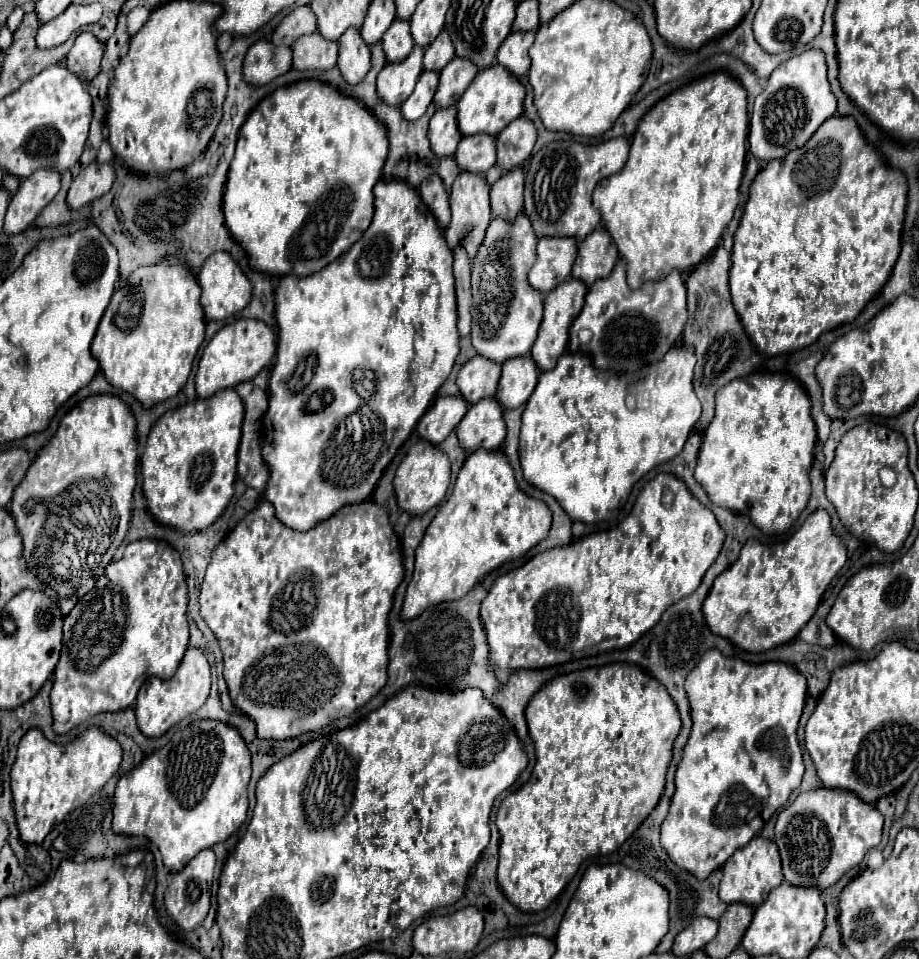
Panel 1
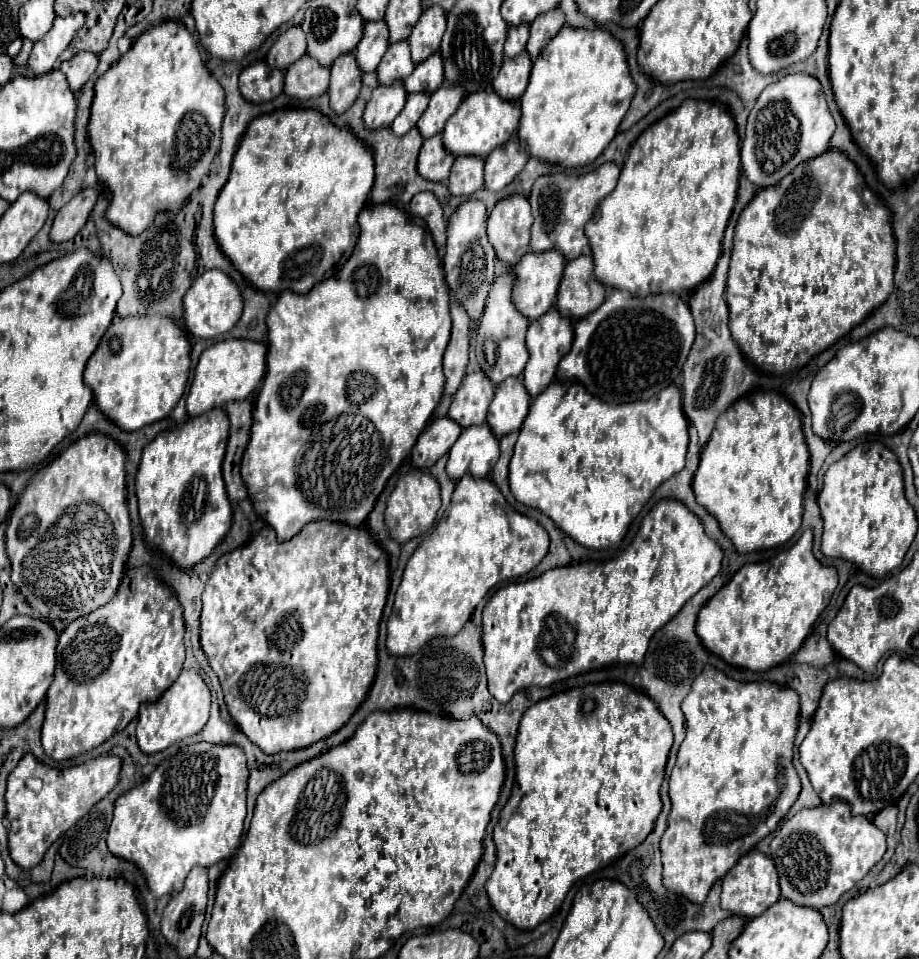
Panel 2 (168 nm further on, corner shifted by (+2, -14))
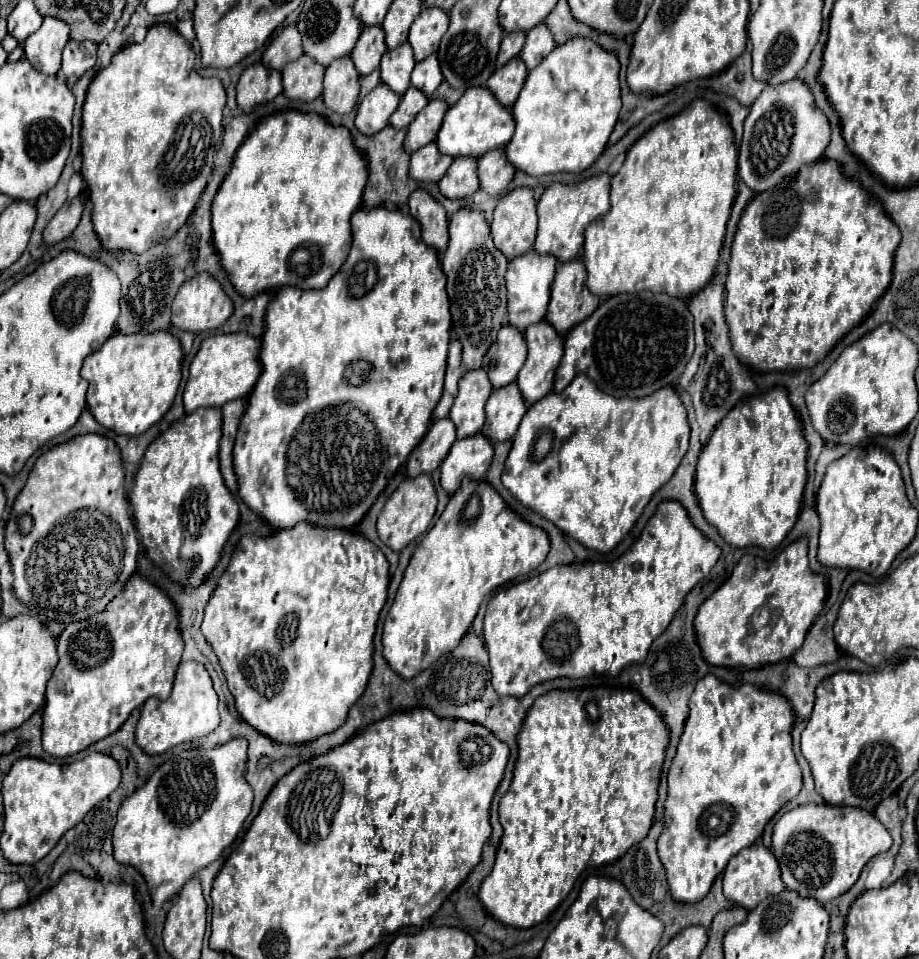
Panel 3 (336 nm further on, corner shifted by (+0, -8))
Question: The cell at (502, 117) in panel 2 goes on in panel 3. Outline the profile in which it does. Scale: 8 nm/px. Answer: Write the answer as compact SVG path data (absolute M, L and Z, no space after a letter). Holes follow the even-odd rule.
M471 87L463 93L463 97L445 113L443 125L437 133L437 147L439 153L451 155L451 157L475 157L479 159L491 149L507 145L511 139L515 123L511 121L511 111L499 101L495 101L495 95L487 87Z

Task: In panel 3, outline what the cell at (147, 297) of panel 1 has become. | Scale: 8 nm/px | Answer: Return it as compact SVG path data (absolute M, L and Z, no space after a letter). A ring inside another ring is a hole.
M151 333L151 335L113 335L103 343L103 347L89 357L85 357L81 367L81 377L89 383L87 407L91 409L97 423L113 429L119 435L141 435L151 425L155 425L171 407L179 381L181 381L181 343L171 333Z

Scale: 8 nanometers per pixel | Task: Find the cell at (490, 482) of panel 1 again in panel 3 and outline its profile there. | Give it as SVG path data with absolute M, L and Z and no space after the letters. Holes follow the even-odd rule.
M463 481L463 487L451 495L443 515L437 519L435 527L425 535L425 539L415 549L403 581L397 589L395 601L387 613L385 629L383 629L383 657L389 667L405 677L411 679L435 663L443 653L455 649L461 637L469 631L481 601L499 585L527 575L537 569L549 553L549 537L543 529L519 519L501 495L487 483L487 481ZM471 499L479 501L477 513L465 513Z

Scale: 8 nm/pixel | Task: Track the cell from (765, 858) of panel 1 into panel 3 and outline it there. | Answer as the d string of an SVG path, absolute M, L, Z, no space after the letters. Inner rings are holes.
M755 843L751 847L739 851L737 855L733 855L725 867L725 873L723 873L725 897L745 909L755 909L763 899L767 899L769 895L777 895L783 889L785 889L785 885L781 881L779 863L777 863L775 855L771 853L771 849L763 847L761 843Z

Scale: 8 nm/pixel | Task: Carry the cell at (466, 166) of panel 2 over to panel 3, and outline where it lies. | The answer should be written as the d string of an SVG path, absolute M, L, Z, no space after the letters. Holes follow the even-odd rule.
M457 157L453 159L451 167L439 181L441 195L447 199L465 199L479 189L477 179L477 161L471 157Z

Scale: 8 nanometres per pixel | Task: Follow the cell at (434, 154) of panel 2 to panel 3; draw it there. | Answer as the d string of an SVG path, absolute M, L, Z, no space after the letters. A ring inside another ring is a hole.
M429 143L411 155L409 175L415 181L439 181L447 173L451 161L451 157L439 153L435 143Z

